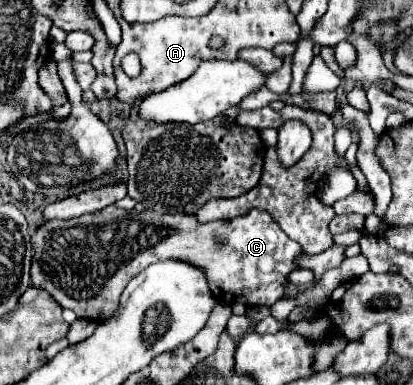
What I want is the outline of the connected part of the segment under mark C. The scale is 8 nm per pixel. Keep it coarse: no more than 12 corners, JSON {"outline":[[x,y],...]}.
{"outline":[[109,205],[33,231],[31,285],[101,321],[151,263],[217,301],[285,299],[301,245],[265,211]]}

